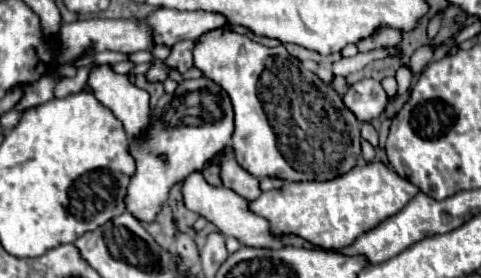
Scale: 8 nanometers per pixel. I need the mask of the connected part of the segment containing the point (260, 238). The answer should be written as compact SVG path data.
M194 172L182 182L182 194L184 194L184 202L190 210L202 214L206 220L214 222L222 234L234 236L246 246L254 246L254 248L282 248L282 246L314 248L312 244L302 244L302 240L298 240L298 236L286 236L286 240L274 240L274 236L270 236L268 220L262 220L260 216L254 216L248 208L248 202L242 196L238 196L236 192L230 192L224 186L218 186L218 188L210 186L204 180L202 172Z

